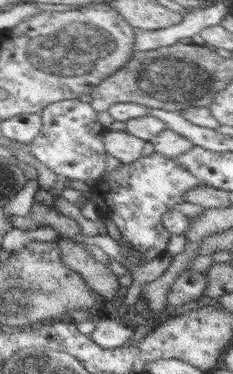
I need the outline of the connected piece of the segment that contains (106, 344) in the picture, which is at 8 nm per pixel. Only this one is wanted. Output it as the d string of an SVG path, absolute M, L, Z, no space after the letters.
M98 316L95 323L95 330L87 336L95 346L100 349L115 349L127 344L133 330L119 319L108 319Z

